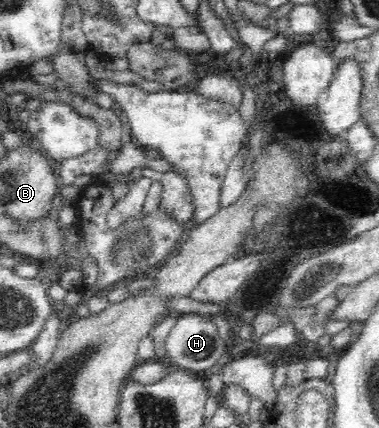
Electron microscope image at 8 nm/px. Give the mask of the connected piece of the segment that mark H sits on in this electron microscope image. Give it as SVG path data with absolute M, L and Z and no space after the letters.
M177 314L177 319L177 324L171 329L165 341L166 355L169 357L171 365L174 364L179 369L195 374L201 374L216 365L227 352L227 347L219 336L215 323L200 314Z

